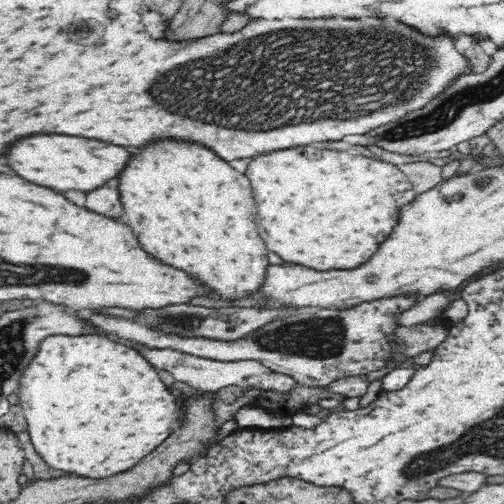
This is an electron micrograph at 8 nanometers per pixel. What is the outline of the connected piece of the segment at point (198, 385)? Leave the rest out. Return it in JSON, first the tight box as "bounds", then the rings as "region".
{"bounds":[144,350,297,394],"region":[[[146,350],[144,356],[146,356],[146,360],[150,360],[150,364],[154,368],[168,370],[176,381],[191,385],[202,393],[216,394],[224,386],[240,386],[240,388],[245,389],[257,388],[266,392],[268,390],[290,392],[297,386],[296,380],[290,379],[286,375],[276,374],[256,360],[222,362],[208,358],[198,358],[191,354],[178,354],[174,350]]]}

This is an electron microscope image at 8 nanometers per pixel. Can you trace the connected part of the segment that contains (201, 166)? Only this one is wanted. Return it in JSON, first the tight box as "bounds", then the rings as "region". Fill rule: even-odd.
{"bounds":[118,138,268,298],"region":[[[158,138],[138,152],[130,154],[130,160],[118,174],[118,192],[124,206],[122,220],[134,230],[136,238],[142,240],[146,252],[158,256],[166,264],[182,268],[202,282],[212,286],[222,298],[242,298],[258,288],[264,280],[264,270],[268,264],[268,252],[258,236],[254,214],[254,198],[250,182],[244,174],[232,170],[232,166],[218,158],[214,150],[188,140]]]}

